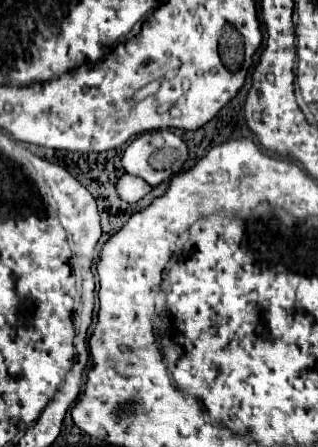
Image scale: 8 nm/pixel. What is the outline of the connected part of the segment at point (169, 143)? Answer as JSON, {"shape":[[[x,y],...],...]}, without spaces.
{"shape":[[[168,129],[157,130],[131,141],[121,157],[121,165],[125,173],[137,175],[155,187],[173,173],[179,173],[187,157],[187,145],[177,135]]]}

